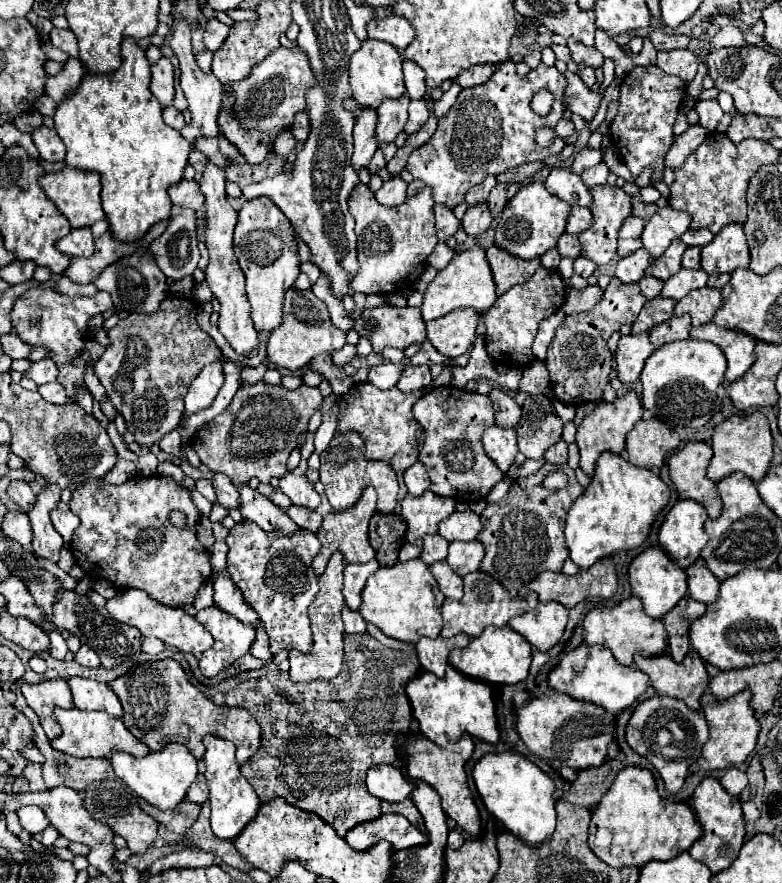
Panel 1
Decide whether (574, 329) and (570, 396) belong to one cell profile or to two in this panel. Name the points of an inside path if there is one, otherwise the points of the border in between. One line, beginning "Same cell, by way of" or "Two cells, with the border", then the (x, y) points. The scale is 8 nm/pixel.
Same cell, by way of (567, 374), (572, 376)

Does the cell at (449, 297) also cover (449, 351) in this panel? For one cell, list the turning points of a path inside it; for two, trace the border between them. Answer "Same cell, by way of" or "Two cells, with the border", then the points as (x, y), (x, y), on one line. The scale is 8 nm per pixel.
Two cells, with the border (425, 323), (434, 321), (434, 319), (439, 319), (440, 317), (448, 315), (448, 313), (451, 313), (452, 311), (461, 308), (473, 307), (480, 314)

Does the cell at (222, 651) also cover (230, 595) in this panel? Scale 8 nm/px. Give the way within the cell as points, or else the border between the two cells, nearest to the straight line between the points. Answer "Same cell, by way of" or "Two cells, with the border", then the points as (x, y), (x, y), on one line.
Two cells, with the border (215, 605), (224, 613), (233, 615), (242, 623), (248, 624), (257, 630)

